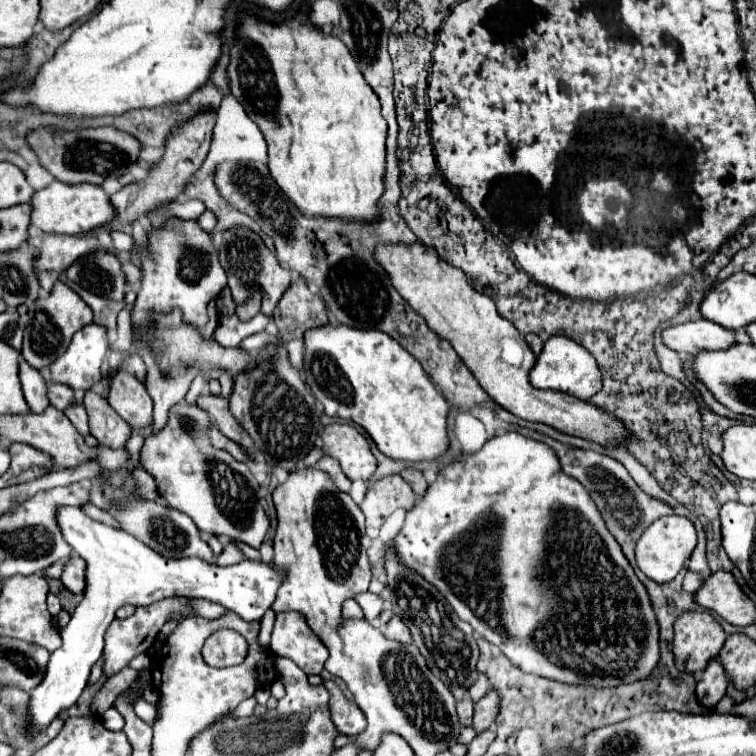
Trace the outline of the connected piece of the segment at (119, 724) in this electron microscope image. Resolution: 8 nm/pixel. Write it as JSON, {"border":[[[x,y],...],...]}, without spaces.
{"border":[[[109,708],[107,712],[103,712],[101,720],[103,720],[105,728],[109,728],[109,730],[121,730],[123,728],[123,716],[115,708]]]}

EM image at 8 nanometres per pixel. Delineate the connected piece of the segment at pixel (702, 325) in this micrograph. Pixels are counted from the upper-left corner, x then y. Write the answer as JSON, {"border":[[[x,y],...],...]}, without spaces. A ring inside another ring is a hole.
{"border":[[[701,318],[663,330],[663,342],[677,352],[687,352],[695,356],[707,350],[727,350],[737,344],[737,338],[735,330]]]}

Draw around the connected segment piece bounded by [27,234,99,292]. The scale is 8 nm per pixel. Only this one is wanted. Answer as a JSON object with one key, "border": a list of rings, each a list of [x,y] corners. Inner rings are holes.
{"border":[[[43,234],[39,238],[29,238],[27,244],[39,252],[35,258],[35,276],[45,292],[51,292],[55,280],[63,278],[63,272],[69,268],[69,264],[93,248],[99,248],[97,238],[63,234]]]}

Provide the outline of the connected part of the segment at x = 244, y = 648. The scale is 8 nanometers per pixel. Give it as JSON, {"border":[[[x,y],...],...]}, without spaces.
{"border":[[[219,630],[211,634],[203,646],[203,658],[211,667],[224,668],[243,662],[248,652],[248,644],[234,630]]]}

